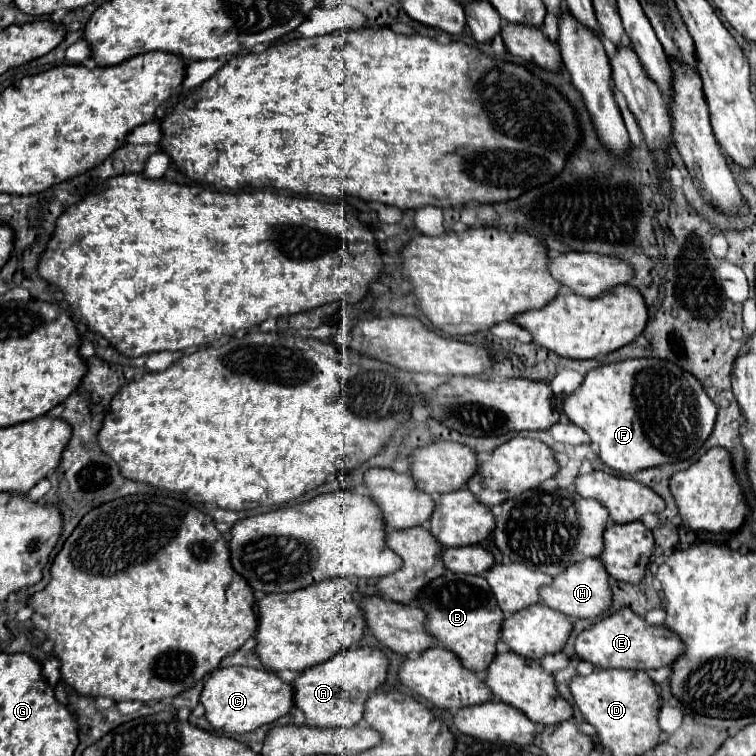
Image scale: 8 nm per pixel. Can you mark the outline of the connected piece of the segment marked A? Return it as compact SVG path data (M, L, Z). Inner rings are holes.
M349 648L323 664L307 668L291 682L293 706L305 714L305 726L335 728L355 726L363 716L363 704L371 692L385 682L387 658L379 648ZM337 720L337 722L333 722Z

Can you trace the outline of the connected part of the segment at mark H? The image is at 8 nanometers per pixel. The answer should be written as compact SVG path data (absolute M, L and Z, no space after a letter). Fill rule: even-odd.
M585 558L573 566L567 566L559 576L553 578L549 586L539 590L539 598L545 606L577 620L577 618L593 618L599 616L611 604L611 590L609 590L609 576L597 558Z

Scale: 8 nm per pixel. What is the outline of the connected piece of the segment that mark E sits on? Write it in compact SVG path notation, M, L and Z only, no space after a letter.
M621 608L607 618L599 620L591 628L579 632L575 638L575 654L591 662L595 668L625 668L625 670L649 670L669 666L679 658L683 650L681 640L663 626L651 626L629 608Z

